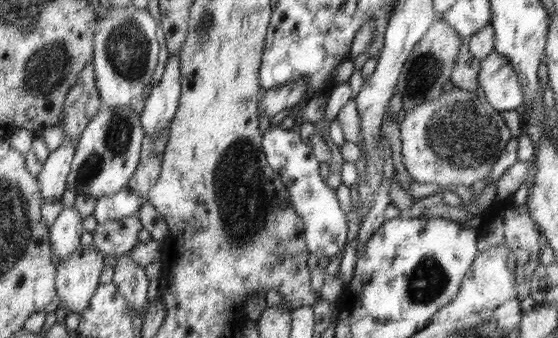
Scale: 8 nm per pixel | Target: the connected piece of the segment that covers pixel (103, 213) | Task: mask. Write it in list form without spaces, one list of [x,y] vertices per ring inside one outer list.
[[[124,188],[116,195],[98,199],[93,215],[97,224],[108,222],[108,220],[120,220],[138,213],[144,202],[144,197],[140,197],[138,193],[132,193],[128,188]]]

